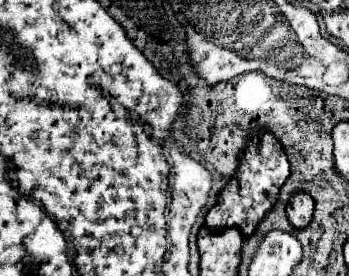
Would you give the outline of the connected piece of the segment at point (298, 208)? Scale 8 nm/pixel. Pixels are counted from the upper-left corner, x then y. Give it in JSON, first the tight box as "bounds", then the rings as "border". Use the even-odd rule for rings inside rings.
{"bounds":[287,192,313,228],"border":[[[297,192],[291,196],[287,204],[287,218],[293,228],[307,228],[313,216],[313,198],[305,192]]]}

